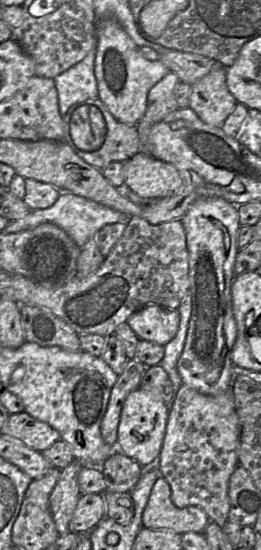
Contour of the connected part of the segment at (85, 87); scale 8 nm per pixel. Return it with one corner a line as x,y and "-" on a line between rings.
92,49
83,60
53,78
61,115
77,102
98,99
94,73
95,54
95,49

